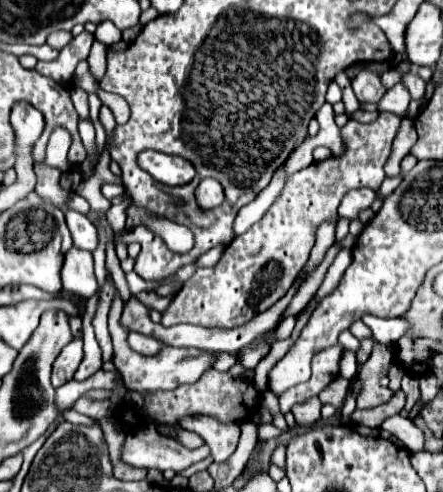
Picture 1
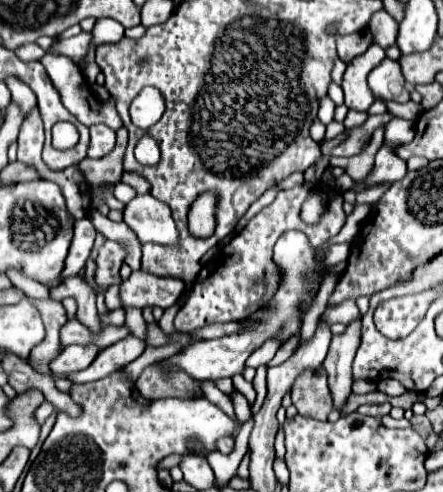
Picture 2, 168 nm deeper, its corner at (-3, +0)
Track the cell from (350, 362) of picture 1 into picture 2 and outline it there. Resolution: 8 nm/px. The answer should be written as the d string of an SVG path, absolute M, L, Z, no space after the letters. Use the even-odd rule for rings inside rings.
M354 321L346 327L342 335L332 337L328 357L322 367L328 373L328 387L334 397L334 407L340 409L350 395L352 387L352 361L360 343L360 321Z

